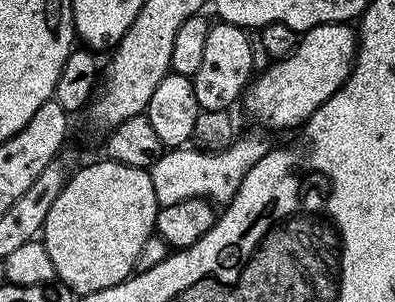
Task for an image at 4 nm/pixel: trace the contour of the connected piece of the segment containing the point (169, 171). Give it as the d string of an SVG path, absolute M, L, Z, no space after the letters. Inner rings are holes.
M258 135L247 139L235 138L225 151L203 151L194 145L163 150L162 156L149 167L152 189L156 189L159 207L176 205L180 201L207 198L218 205L225 205L244 181L248 169L260 161L268 150L268 144Z

